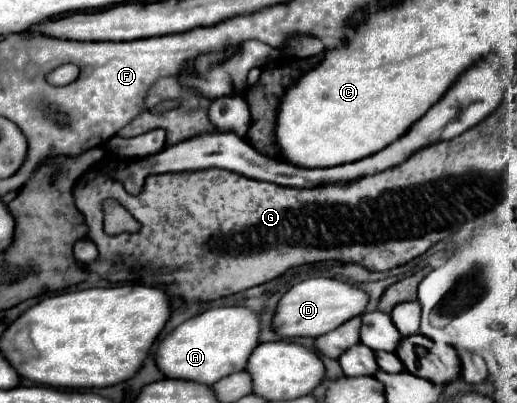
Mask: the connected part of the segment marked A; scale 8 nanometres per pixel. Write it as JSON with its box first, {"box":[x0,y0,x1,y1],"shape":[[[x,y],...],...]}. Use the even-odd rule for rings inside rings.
{"box":[157,307,261,385],"shape":[[[213,307],[187,319],[159,343],[157,365],[165,377],[193,379],[205,385],[213,385],[219,379],[247,367],[251,351],[255,351],[259,345],[259,333],[261,321],[249,307]]]}

